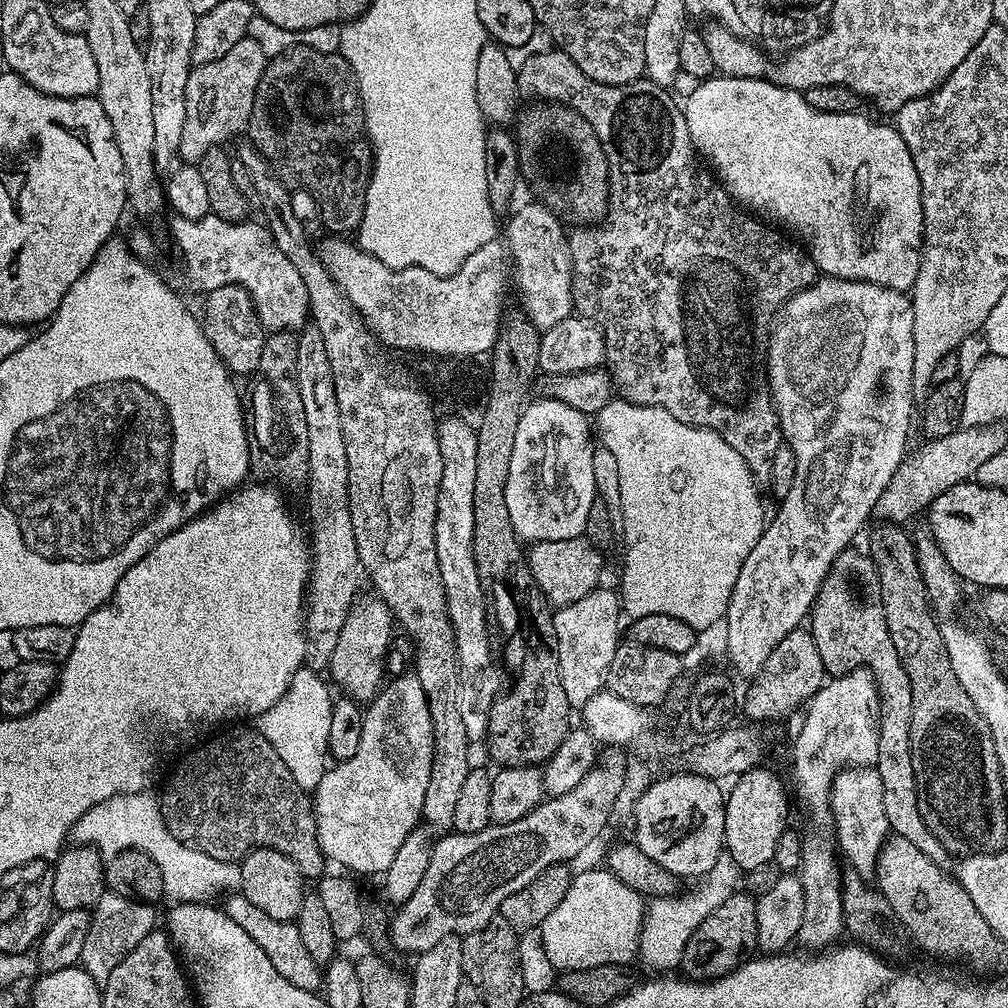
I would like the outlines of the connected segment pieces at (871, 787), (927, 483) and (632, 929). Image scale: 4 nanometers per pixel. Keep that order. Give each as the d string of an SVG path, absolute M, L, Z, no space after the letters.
M875 767L848 768L840 772L832 784L830 805L834 819L834 836L843 859L858 875L871 878L878 872L880 853L890 836L890 827L884 809L884 787Z
M962 426L954 434L946 434L946 438L928 440L916 453L905 455L900 468L890 478L886 490L876 503L875 515L884 522L905 522L911 516L925 511L936 501L940 493L950 490L950 486L958 486L971 481L975 477L978 466L988 458L994 458L1006 446L1006 440L996 426L969 428Z
M607 870L577 871L573 875L570 890L566 890L566 898L562 898L558 906L554 906L552 913L546 917L546 922L539 926L542 946L546 946L546 958L550 958L552 965L561 973L607 964L631 965L632 959L635 961L640 951L640 930L644 926L645 915L646 904L641 893L623 884L614 873Z

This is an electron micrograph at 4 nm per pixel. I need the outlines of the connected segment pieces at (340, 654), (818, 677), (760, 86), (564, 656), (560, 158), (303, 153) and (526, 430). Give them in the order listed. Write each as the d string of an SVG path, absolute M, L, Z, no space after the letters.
M361 599L359 602L353 603L338 636L338 646L334 648L330 661L330 673L332 672L333 678L345 688L343 691L357 702L371 701L380 691L382 681L386 676L385 656L388 649L394 644L392 611L384 605L383 600L371 599Z
M799 627L786 634L751 680L752 685L742 692L742 712L752 720L776 720L794 711L799 704L800 707L807 705L812 695L826 683L820 647L814 642L811 631Z
M716 74L709 79L701 80L692 94L683 97L682 107L693 146L705 161L709 160L707 163L714 169L715 175L724 185L729 196L753 213L763 214L765 217L773 216L777 220L775 223L785 224L785 226L780 226L787 229L789 233L797 232L801 236L799 239L806 245L807 251L816 263L817 269L823 275L837 276L843 280L865 280L871 284L886 286L903 293L911 289L912 283L918 278L920 250L924 247L922 194L918 182L918 170L914 170L914 158L910 158L910 150L906 150L906 142L900 137L900 131L891 123L871 124L860 112L847 112L846 114L819 112L806 102L803 91L783 88L766 80L755 80L750 77L736 78L723 74Z
M599 586L576 602L557 607L554 613L556 617L550 620L550 632L554 637L554 655L560 661L562 690L566 690L569 709L580 710L588 699L593 698L596 692L605 687L608 667L610 662L614 662L614 650L622 643L622 636L620 636L622 601L613 589L611 592L605 586Z
M540 102L532 107L536 108L519 117L514 128L514 139L520 150L523 179L532 183L532 188L536 191L535 199L561 217L573 216L576 222L603 219L608 212L608 163L596 131L575 110L562 104Z
M297 46L288 48L282 54L271 57L264 65L264 73L258 82L258 90L254 94L254 110L248 119L246 136L252 139L251 147L267 160L269 169L276 173L277 179L284 184L285 188L308 192L312 196L315 207L317 209L320 207L321 222L332 231L329 233L352 234L359 229L368 201L368 183L372 181L374 149L366 131L364 110L360 102L360 90L356 87L356 77L352 75L352 68L344 61L343 56L334 52L323 52L322 50Z
M533 399L521 414L518 431L514 433L510 474L506 478L506 506L510 509L510 522L521 541L564 540L584 536L590 506L598 497L593 469L594 432L589 417L587 420L577 408L575 403L567 405L564 401Z

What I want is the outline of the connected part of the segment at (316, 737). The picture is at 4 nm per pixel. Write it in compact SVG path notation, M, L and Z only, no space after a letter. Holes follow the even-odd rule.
M301 666L292 675L292 686L270 706L270 710L258 717L258 730L278 750L278 758L294 774L294 782L302 790L314 790L322 782L326 765L330 760L330 722L334 696L328 693L319 671ZM325 763L325 764L324 764Z

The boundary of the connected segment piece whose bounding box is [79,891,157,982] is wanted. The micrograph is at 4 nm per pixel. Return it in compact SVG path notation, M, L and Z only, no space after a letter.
M105 891L100 901L94 905L92 925L86 934L85 946L82 947L79 961L84 971L90 974L90 978L98 982L110 978L114 968L138 946L138 942L154 931L157 927L156 912L152 908L155 907L151 903L127 900L116 892Z

